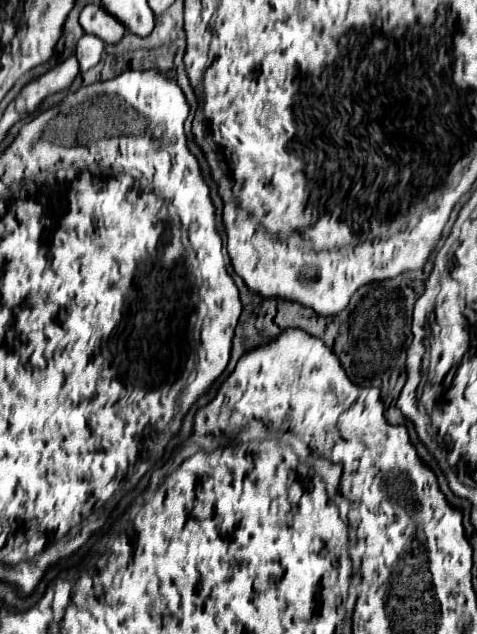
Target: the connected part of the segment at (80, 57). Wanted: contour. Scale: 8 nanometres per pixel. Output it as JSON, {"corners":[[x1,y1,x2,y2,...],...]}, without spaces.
{"corners":[[85,34,77,46,75,46,75,58,79,62,79,68,81,72,87,72,89,68,93,68,99,60,101,60,101,54,105,50,105,44,93,36,93,34]]}

